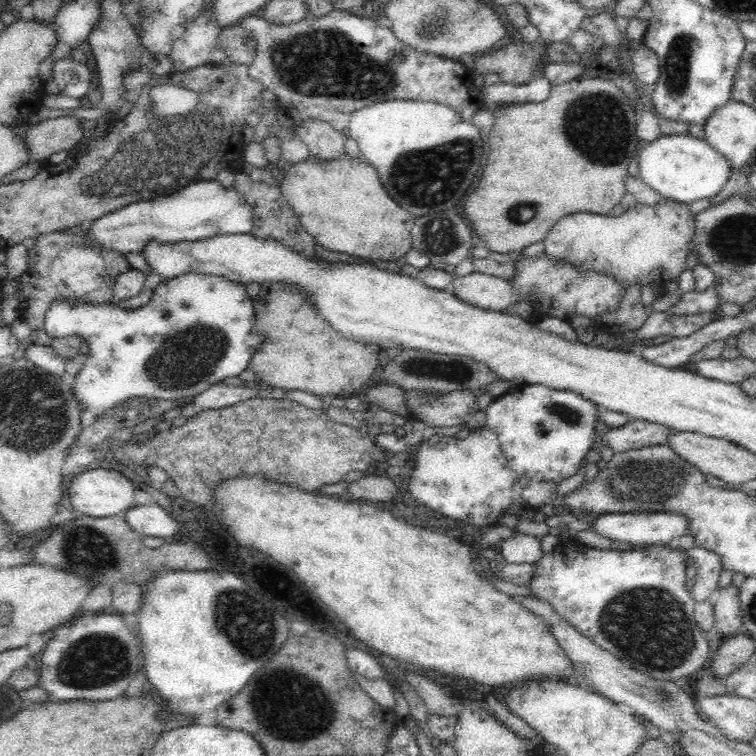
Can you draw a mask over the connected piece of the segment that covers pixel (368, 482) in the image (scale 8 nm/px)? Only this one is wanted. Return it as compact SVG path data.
M364 476L346 486L342 496L347 500L370 502L379 505L380 502L390 501L398 492L394 479L380 476Z

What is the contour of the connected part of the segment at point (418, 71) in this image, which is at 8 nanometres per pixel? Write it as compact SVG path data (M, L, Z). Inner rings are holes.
M333 10L324 16L307 16L291 25L276 25L256 14L244 17L238 24L253 34L257 42L253 61L249 64L250 76L273 92L276 104L296 125L320 119L334 130L345 133L355 110L384 100L440 103L452 107L464 121L470 121L479 107L481 89L474 85L474 76L461 61L416 51L396 38L392 29L376 25L371 18Z

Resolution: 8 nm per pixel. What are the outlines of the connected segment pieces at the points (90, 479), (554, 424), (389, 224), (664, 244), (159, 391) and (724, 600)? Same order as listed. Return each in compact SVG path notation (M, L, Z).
M87 468L78 473L70 483L68 494L72 505L72 513L84 514L94 518L106 518L123 515L134 504L136 486L126 476L114 469Z
M518 384L492 400L485 410L485 426L496 434L514 472L532 480L558 484L574 476L585 464L588 450L600 442L601 434L594 432L594 424L603 411L597 407L574 391Z
M348 154L331 161L320 160L310 155L305 161L293 164L290 170L290 174L284 178L280 186L281 194L318 246L372 262L386 260L399 263L402 263L403 257L414 248L411 230L416 218L386 194L376 169L366 161L348 157Z
M665 199L662 204L651 208L635 204L626 210L622 216L603 216L602 214L590 214L588 212L578 212L560 218L560 222L552 226L544 240L544 252L548 257L565 260L576 266L583 266L588 270L596 272L612 272L616 280L625 286L632 286L634 282L642 285L655 284L662 289L662 286L672 280L678 279L680 273L686 270L686 258L691 252L689 243L692 241L695 231L695 217L691 216L688 205Z
M196 273L164 279L144 306L130 311L114 300L94 303L61 299L52 302L45 313L44 329L52 338L78 335L87 342L86 362L76 374L71 389L78 404L83 405L82 409L93 413L96 419L133 398L188 400L224 378L238 377L262 342L260 336L252 334L252 300L248 298L246 288L220 276Z
M730 584L719 591L717 603L713 607L713 613L715 614L714 631L717 631L722 638L743 633L738 588Z

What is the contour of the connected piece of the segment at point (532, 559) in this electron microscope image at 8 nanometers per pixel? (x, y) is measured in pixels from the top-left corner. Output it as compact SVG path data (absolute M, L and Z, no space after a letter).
M516 533L511 538L500 542L503 563L522 564L535 563L542 558L541 540L530 535Z

